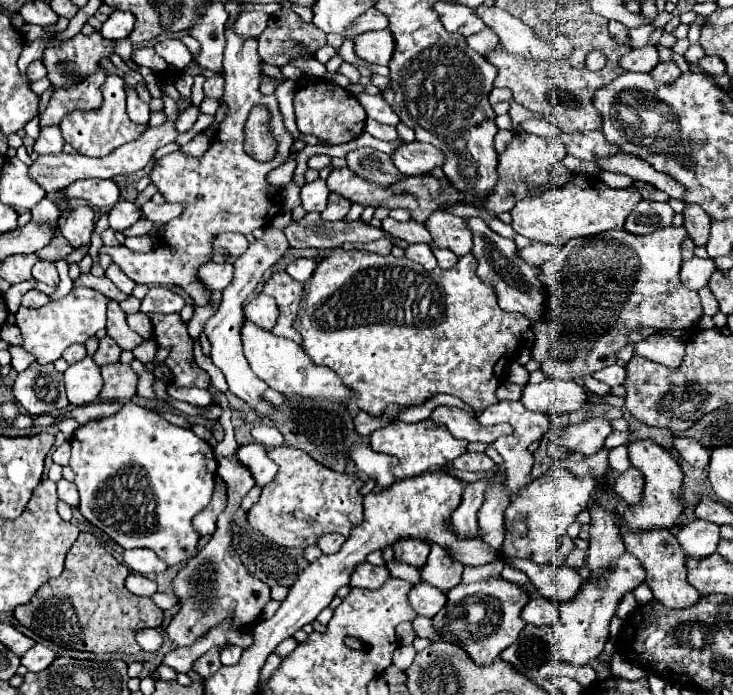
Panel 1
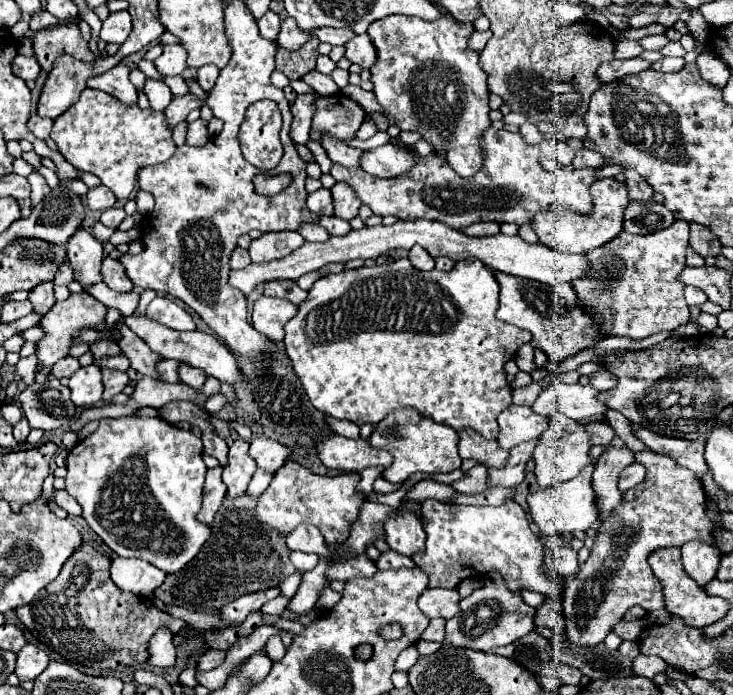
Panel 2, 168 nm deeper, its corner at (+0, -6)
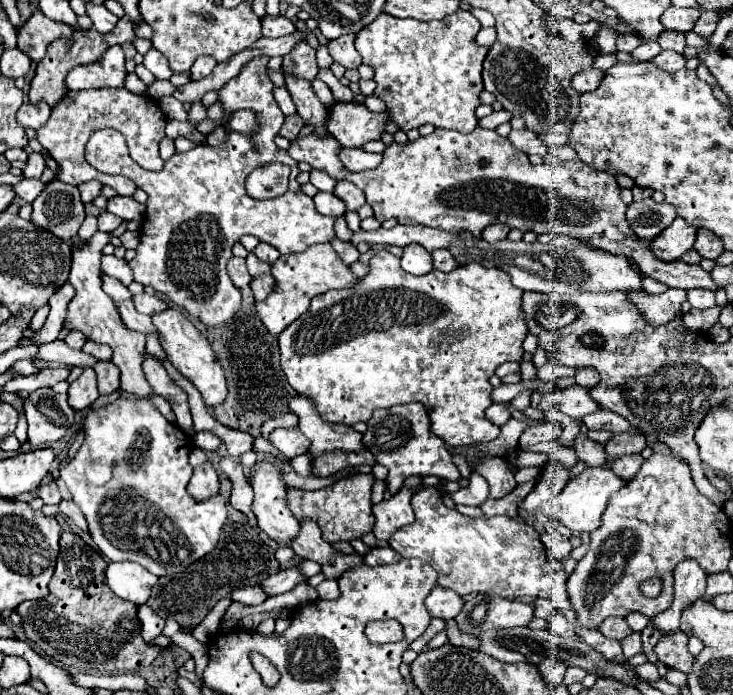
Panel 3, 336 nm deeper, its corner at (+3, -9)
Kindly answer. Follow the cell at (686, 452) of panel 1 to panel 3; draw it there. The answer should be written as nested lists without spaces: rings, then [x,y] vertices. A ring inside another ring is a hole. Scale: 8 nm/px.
[[[606,409],[588,413],[586,417],[582,417],[582,421],[588,429],[602,429],[602,431],[610,431],[610,433],[624,433],[626,429],[634,429],[626,419],[618,417],[618,413],[612,413]]]

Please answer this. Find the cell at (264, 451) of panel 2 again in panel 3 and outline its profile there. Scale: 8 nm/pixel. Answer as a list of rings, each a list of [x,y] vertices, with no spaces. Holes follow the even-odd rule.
[[[298,427],[274,429],[270,435],[270,443],[280,453],[284,453],[288,459],[292,459],[300,453],[308,453],[308,447],[310,447],[310,441],[304,437],[304,433]]]

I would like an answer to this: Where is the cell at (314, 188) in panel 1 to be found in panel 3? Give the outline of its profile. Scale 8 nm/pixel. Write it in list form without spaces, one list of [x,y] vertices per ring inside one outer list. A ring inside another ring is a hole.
[[[318,191],[316,197],[314,197],[314,203],[316,203],[316,209],[318,209],[322,215],[340,217],[340,215],[346,213],[346,205],[344,205],[344,201],[338,199],[334,193]]]

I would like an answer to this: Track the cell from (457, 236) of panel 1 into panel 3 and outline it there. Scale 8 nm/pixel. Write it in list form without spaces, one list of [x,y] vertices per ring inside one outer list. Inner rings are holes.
[[[496,223],[496,225],[490,225],[484,229],[482,233],[482,239],[486,239],[488,243],[494,243],[494,241],[500,241],[500,239],[506,239],[506,235],[510,233],[510,227],[508,225],[502,225],[502,223]]]

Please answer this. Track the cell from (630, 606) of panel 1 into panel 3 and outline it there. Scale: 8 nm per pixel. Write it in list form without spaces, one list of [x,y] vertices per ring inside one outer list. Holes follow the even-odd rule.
[[[632,613],[630,617],[626,617],[626,621],[628,621],[630,629],[632,629],[632,631],[636,631],[636,633],[644,631],[644,629],[646,629],[646,625],[650,625],[650,619],[648,619],[648,617],[642,617],[640,613]]]

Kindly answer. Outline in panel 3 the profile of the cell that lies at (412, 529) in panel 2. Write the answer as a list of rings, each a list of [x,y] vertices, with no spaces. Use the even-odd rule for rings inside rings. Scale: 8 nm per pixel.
[[[402,487],[394,497],[384,499],[384,501],[380,501],[372,507],[372,513],[376,517],[374,535],[380,543],[388,543],[390,535],[396,529],[414,521],[414,513],[412,513],[412,507],[410,507],[410,497],[412,497],[412,489]]]

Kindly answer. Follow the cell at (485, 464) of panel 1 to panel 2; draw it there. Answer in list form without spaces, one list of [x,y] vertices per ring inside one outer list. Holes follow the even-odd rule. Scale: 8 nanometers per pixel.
[[[477,464],[461,480],[453,482],[451,486],[463,494],[479,494],[485,490],[485,482],[487,482],[487,468],[483,464]]]

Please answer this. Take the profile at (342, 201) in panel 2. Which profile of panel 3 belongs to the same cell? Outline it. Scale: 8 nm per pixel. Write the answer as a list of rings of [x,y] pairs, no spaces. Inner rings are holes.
[[[338,181],[336,189],[334,189],[334,195],[340,197],[344,203],[346,203],[346,209],[348,211],[356,211],[360,209],[364,203],[366,203],[366,195],[362,189],[358,189],[354,183],[350,181]]]

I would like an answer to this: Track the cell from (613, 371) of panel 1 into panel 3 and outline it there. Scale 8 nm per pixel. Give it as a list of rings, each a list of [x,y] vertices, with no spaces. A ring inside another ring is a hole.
[[[578,369],[576,375],[574,375],[574,381],[576,385],[582,385],[582,387],[594,387],[598,383],[598,371],[594,369]]]

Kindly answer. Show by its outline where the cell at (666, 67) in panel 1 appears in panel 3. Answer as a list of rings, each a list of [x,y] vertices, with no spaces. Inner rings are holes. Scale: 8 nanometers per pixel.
[[[660,51],[652,61],[654,61],[654,65],[658,65],[660,69],[666,69],[666,71],[678,71],[678,69],[686,67],[686,57],[676,51]]]

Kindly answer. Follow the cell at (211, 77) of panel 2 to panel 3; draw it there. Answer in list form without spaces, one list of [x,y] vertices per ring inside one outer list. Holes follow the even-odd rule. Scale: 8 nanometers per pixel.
[[[202,55],[202,57],[198,57],[196,61],[194,61],[194,65],[192,65],[192,69],[190,69],[190,77],[194,79],[194,81],[200,81],[200,79],[204,79],[204,77],[208,77],[210,73],[212,73],[212,69],[216,67],[216,59],[214,57],[208,57],[208,55]]]

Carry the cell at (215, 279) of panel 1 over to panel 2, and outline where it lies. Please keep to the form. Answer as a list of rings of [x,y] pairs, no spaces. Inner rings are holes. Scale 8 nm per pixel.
[[[397,220],[393,226],[373,226],[373,228],[363,228],[363,230],[351,230],[349,234],[335,238],[331,236],[327,242],[317,244],[317,242],[305,242],[299,250],[295,250],[293,254],[287,254],[285,258],[277,260],[277,262],[267,262],[263,266],[247,266],[243,270],[231,270],[229,272],[229,284],[233,288],[237,288],[243,296],[249,296],[251,290],[259,284],[259,282],[269,282],[269,280],[297,280],[299,276],[313,272],[325,264],[331,262],[347,262],[353,258],[361,258],[365,262],[375,262],[379,256],[395,250],[395,248],[405,248],[409,250],[411,246],[423,246],[433,258],[437,256],[447,256],[453,262],[459,262],[463,258],[477,258],[481,260],[485,266],[505,272],[505,274],[513,274],[513,276],[521,276],[521,278],[529,278],[529,280],[537,280],[537,282],[545,282],[545,284],[563,284],[563,282],[571,282],[579,276],[583,276],[583,272],[587,270],[587,262],[583,254],[561,254],[557,250],[549,250],[549,246],[541,246],[541,242],[537,244],[527,244],[523,242],[519,236],[505,236],[505,234],[497,234],[497,236],[489,236],[489,238],[471,238],[461,234],[461,230],[449,228],[443,222],[433,222],[433,220],[413,220],[413,222],[405,222],[405,220]]]

